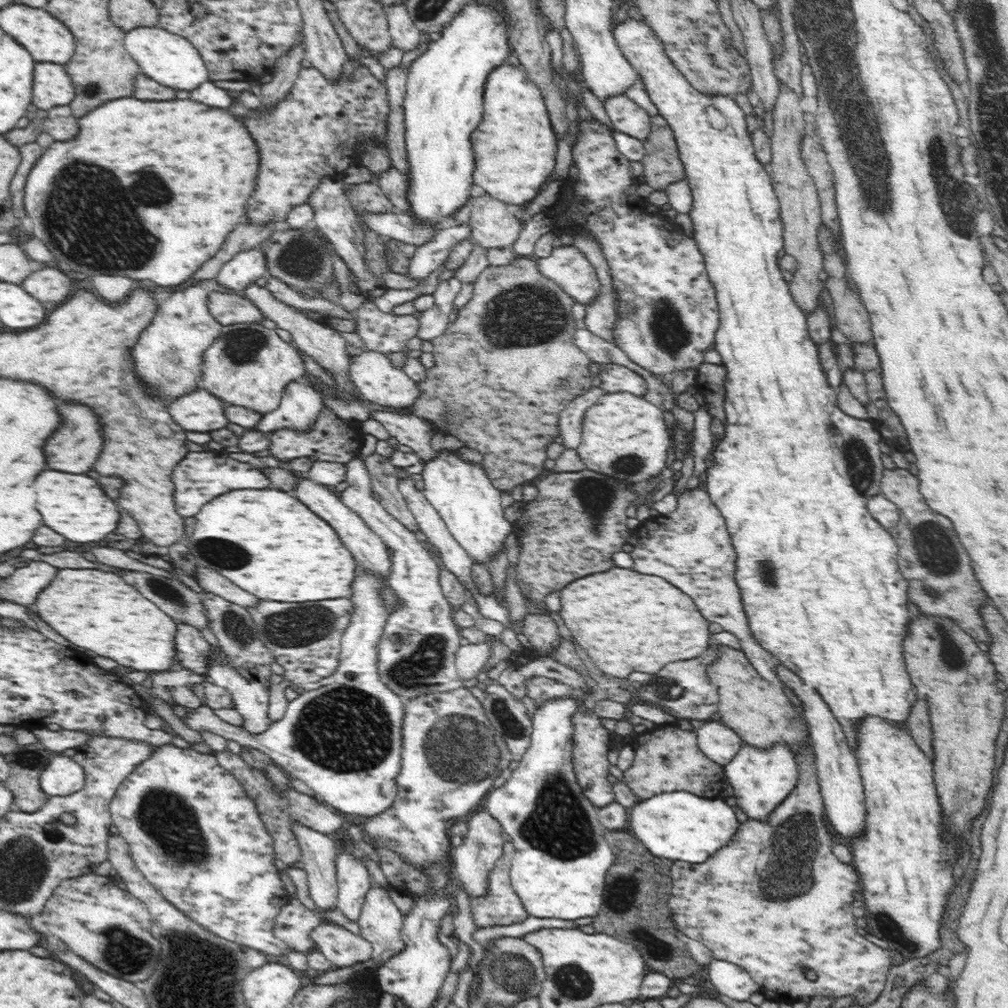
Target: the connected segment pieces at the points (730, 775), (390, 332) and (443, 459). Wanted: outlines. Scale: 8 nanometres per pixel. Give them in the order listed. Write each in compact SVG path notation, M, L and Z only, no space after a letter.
M745 743L736 756L725 764L724 769L728 784L733 788L737 806L740 806L748 818L760 821L765 821L767 816L794 790L799 779L796 756L784 743L774 743L767 749Z
M365 301L354 312L356 332L371 351L387 354L406 349L410 338L417 336L419 321L411 316L384 313L372 301Z
M440 451L437 458L423 462L424 496L436 508L450 534L478 564L490 562L504 550L504 541L513 532L513 524L504 518L500 491L492 484L480 462L464 462L460 452Z

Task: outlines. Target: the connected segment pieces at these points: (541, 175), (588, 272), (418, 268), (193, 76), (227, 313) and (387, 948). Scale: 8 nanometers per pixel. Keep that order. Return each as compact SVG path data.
M515 60L502 64L490 72L486 78L483 99L484 118L478 130L470 135L475 160L472 179L474 185L480 186L492 198L518 208L520 204L526 204L536 198L545 188L546 180L549 183L554 177L552 172L556 166L558 138L554 134L554 127L548 118L548 110L538 85Z
M575 246L553 248L550 256L536 261L542 276L556 283L575 302L586 305L600 296L602 285L596 269Z
M452 222L438 229L430 242L416 248L416 254L410 260L406 275L420 279L428 277L445 262L455 244L460 240L468 240L471 236L472 225L468 223L456 225Z
M160 26L138 27L125 32L124 47L144 70L143 74L168 88L194 90L203 82L210 80L207 66L199 51L186 38L168 32Z
M213 291L208 294L208 310L210 314L223 326L236 323L252 324L264 320L257 306L247 297L235 293L221 293Z
M373 883L365 897L364 906L361 908L357 923L360 926L360 935L372 945L370 960L366 960L364 963L353 964L351 967L332 968L330 971L324 971L323 974L312 978L311 984L316 986L335 985L354 979L360 976L360 974L376 973L378 968L382 966L382 963L390 960L392 956L396 956L401 950L404 950L405 943L401 938L403 914L390 899L389 892L375 883Z

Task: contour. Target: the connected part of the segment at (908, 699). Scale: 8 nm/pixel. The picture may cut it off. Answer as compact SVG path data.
M632 17L614 24L614 37L624 57L634 67L636 76L642 80L651 101L656 105L658 112L668 121L672 129L678 156L684 167L685 178L691 189L692 210L688 212L692 223L692 238L696 241L699 251L704 257L708 278L716 291L720 324L716 330L714 344L722 358L721 364L726 367L726 399L724 404L726 421L724 428L726 436L721 442L714 445L714 465L708 467L703 476L703 487L709 494L714 506L720 511L731 538L731 543L737 555L735 562L735 578L740 589L742 606L744 607L750 632L754 640L767 650L775 661L787 667L806 686L815 688L817 694L834 713L835 719L842 724L842 730L848 746L854 751L858 748L858 731L856 726L866 716L877 716L891 720L895 724L907 724L908 714L916 702L916 692L910 684L910 678L904 668L902 654L902 638L908 634L910 612L908 612L908 584L898 570L898 551L891 532L872 518L867 509L867 500L870 496L881 493L881 480L885 466L881 460L884 432L878 424L870 420L857 420L847 416L840 410L837 403L838 388L828 385L826 375L820 366L818 345L812 342L807 329L807 316L794 302L788 282L782 277L781 267L776 255L783 249L782 221L779 215L779 200L775 195L770 175L764 171L763 164L758 162L754 152L751 136L746 130L746 115L731 96L705 96L698 92L686 77L671 63L664 51L664 45L651 28L643 21Z

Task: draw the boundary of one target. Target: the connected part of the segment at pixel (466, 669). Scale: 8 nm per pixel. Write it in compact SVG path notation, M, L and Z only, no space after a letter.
M500 635L487 636L486 640L481 643L460 645L455 654L455 666L458 669L459 680L476 677L492 656L490 654L491 644L500 640Z

